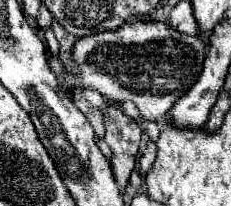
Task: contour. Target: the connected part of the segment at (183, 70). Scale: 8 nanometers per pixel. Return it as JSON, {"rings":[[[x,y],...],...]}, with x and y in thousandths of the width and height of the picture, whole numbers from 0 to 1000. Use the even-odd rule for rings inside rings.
{"rings":[[[541,107],[506,146],[333,194],[316,282],[351,330],[351,359],[290,340],[273,408],[290,427],[359,408],[498,495],[567,485],[602,524],[619,583],[688,592],[853,398],[879,340],[887,252],[896,223],[861,175],[749,155],[723,107]]]}

